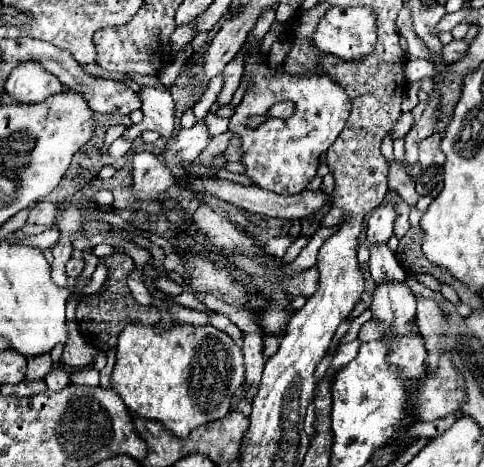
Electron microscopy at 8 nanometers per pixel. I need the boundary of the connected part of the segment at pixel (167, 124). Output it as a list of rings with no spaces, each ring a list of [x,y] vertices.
[[[142,86],[138,92],[144,120],[123,132],[122,137],[133,141],[144,130],[156,130],[164,138],[174,134],[174,100],[164,86]]]

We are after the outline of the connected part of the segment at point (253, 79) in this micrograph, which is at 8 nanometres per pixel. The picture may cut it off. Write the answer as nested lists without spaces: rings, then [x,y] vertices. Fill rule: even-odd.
[[[250,40],[242,44],[246,52],[244,74],[250,78],[250,82],[242,102],[236,106],[230,118],[228,130],[242,138],[240,164],[246,168],[244,174],[264,190],[292,196],[306,190],[308,182],[316,176],[320,156],[332,146],[350,116],[352,100],[346,90],[328,74],[306,72],[294,76],[284,70],[272,70],[268,66],[266,54],[262,54],[260,50],[260,44],[262,40]],[[284,100],[290,100],[294,104],[294,114],[290,118],[268,116],[270,106]],[[252,114],[266,116],[266,120],[256,130],[250,130],[246,126],[246,118]]]

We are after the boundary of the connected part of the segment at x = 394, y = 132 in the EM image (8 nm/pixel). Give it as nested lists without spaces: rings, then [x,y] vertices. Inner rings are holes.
[[[402,112],[402,116],[394,122],[394,126],[392,126],[392,130],[388,132],[388,136],[392,138],[392,140],[398,140],[398,138],[404,138],[408,132],[410,132],[410,128],[412,128],[412,124],[414,124],[414,118],[412,118],[412,112]]]

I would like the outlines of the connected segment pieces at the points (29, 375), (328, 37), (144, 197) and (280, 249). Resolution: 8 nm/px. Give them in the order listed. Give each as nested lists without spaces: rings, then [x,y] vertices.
[[[50,354],[48,356],[34,356],[28,358],[28,372],[26,372],[26,380],[34,382],[34,380],[44,380],[44,376],[52,370],[52,360]]]
[[[332,6],[318,22],[318,28],[314,30],[312,36],[312,44],[314,48],[318,48],[318,52],[336,56],[338,60],[344,62],[362,62],[364,58],[368,58],[374,52],[376,40],[378,40],[376,10],[370,6],[348,6],[348,8]]]
[[[152,152],[134,154],[132,160],[132,190],[138,200],[152,202],[158,200],[172,184],[170,184],[170,170],[158,160]]]
[[[282,236],[282,238],[270,238],[264,246],[262,246],[262,252],[268,254],[270,258],[278,260],[284,256],[284,252],[290,248],[292,244],[292,238],[290,236]]]

